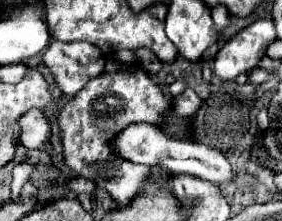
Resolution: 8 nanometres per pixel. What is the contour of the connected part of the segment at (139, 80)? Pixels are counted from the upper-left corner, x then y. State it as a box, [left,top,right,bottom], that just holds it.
[59,67,171,205]

